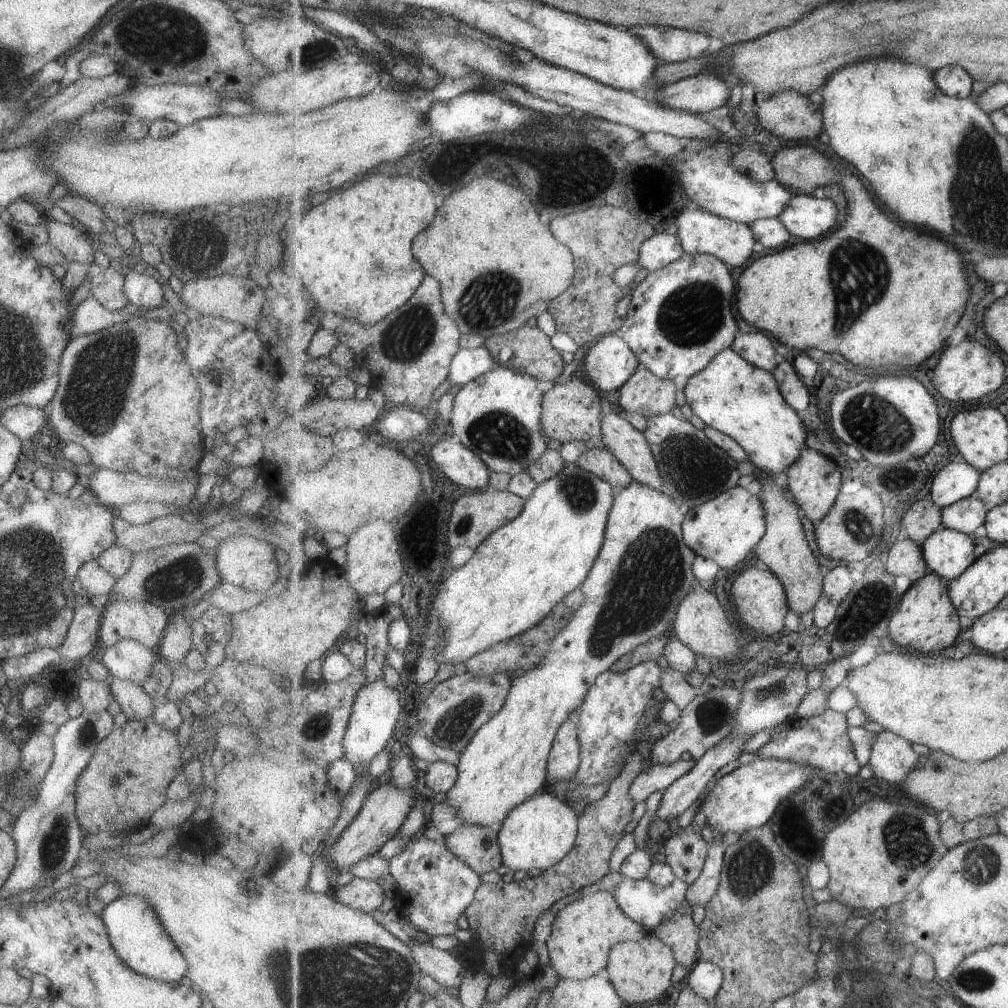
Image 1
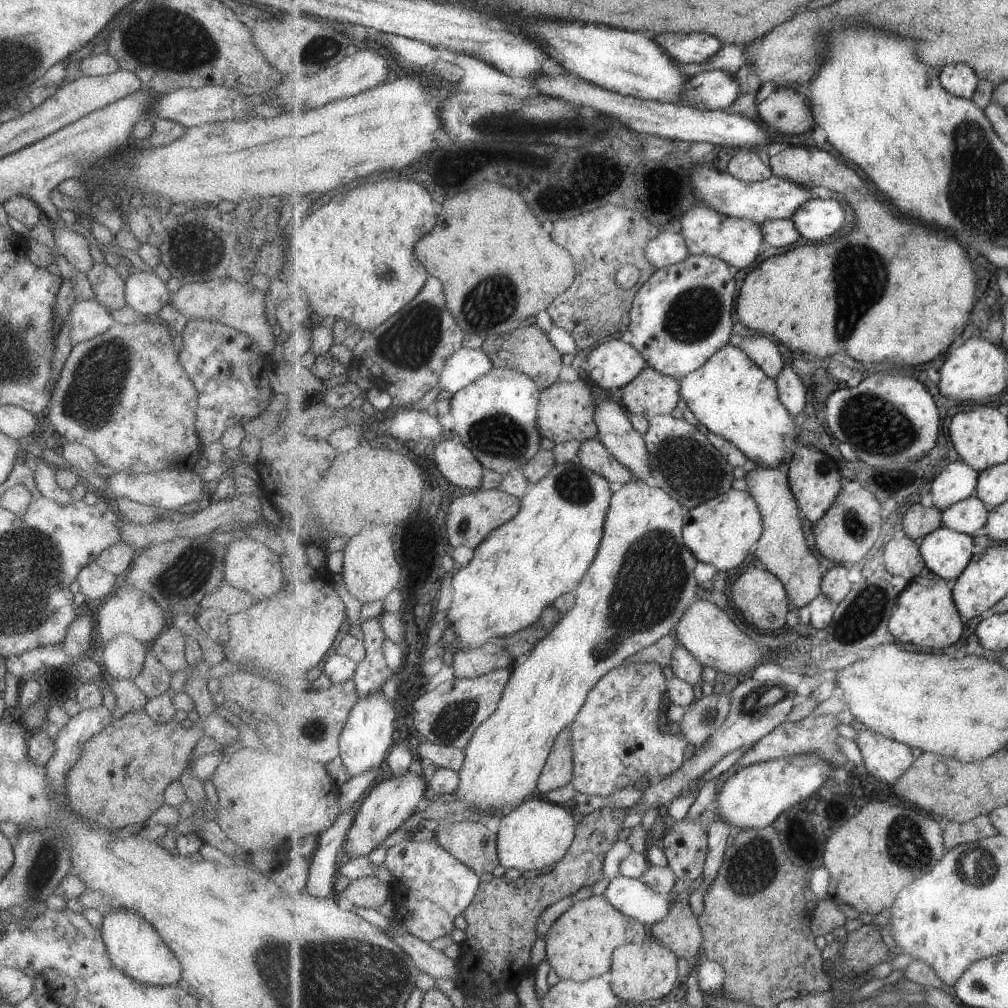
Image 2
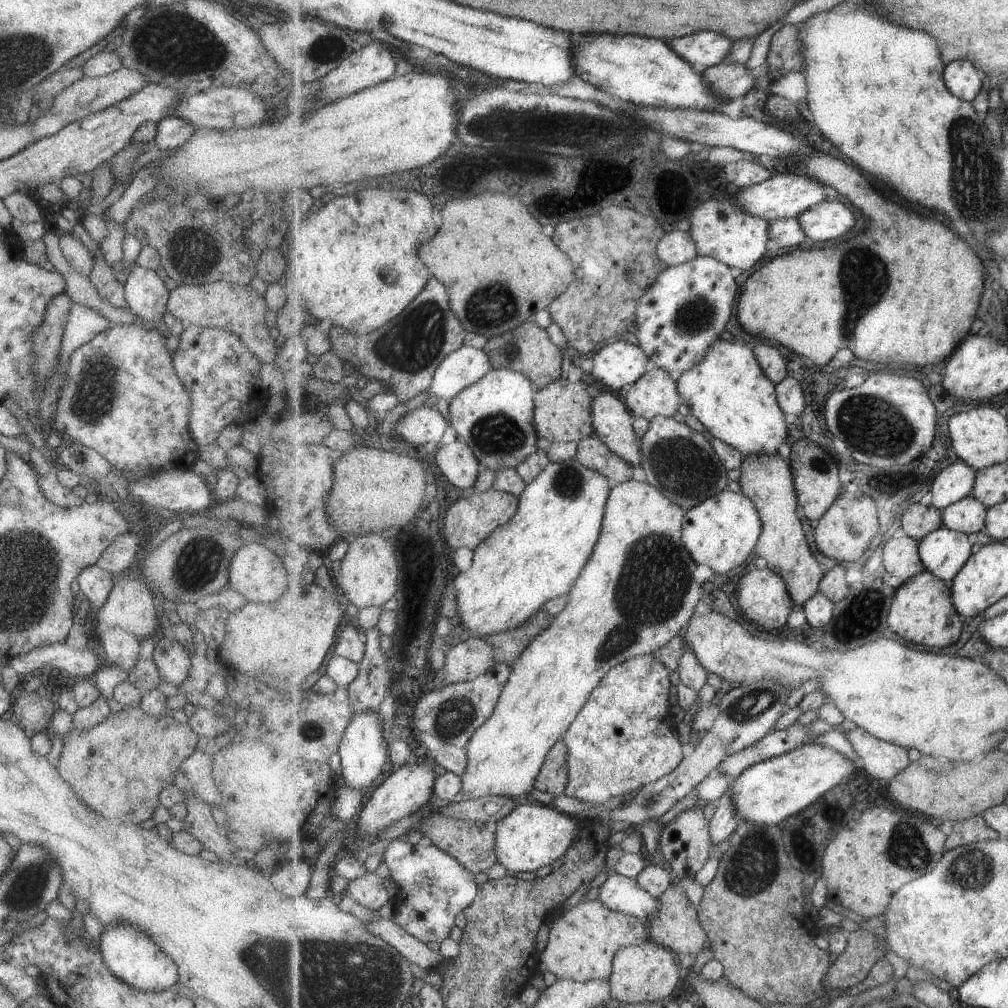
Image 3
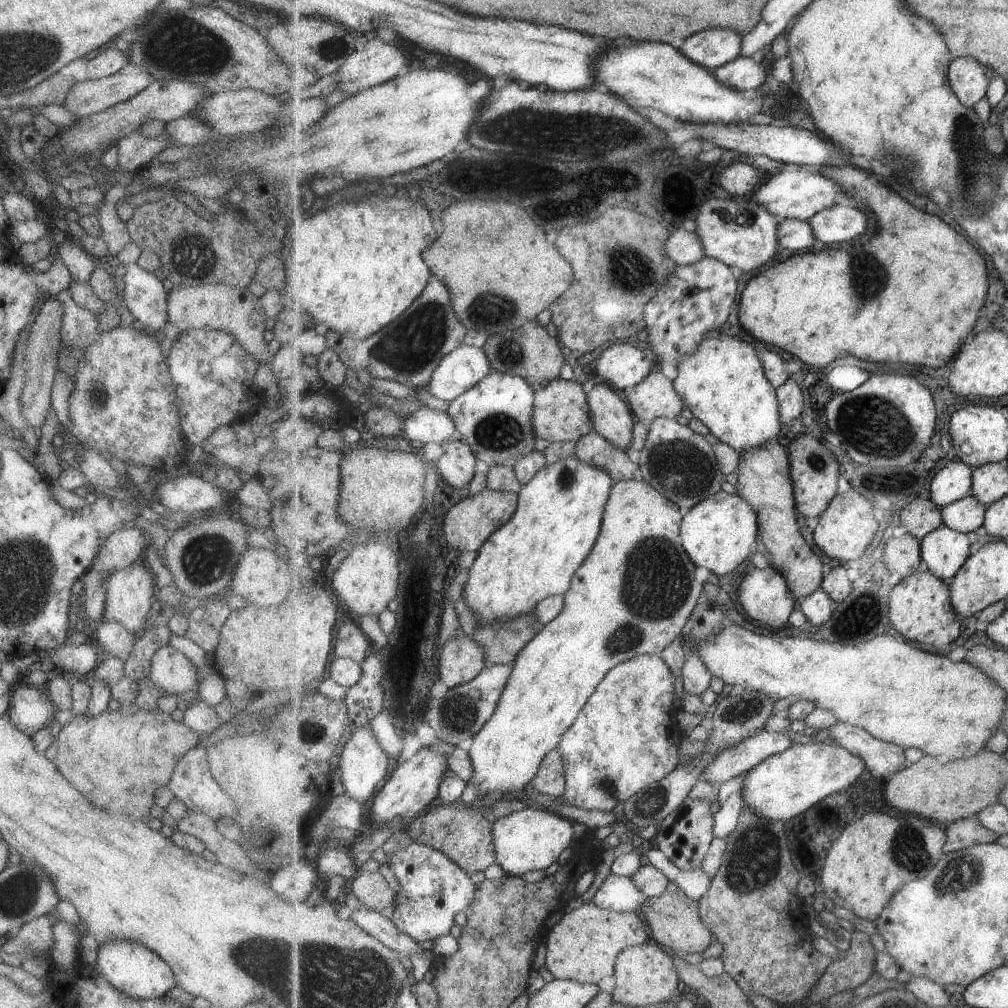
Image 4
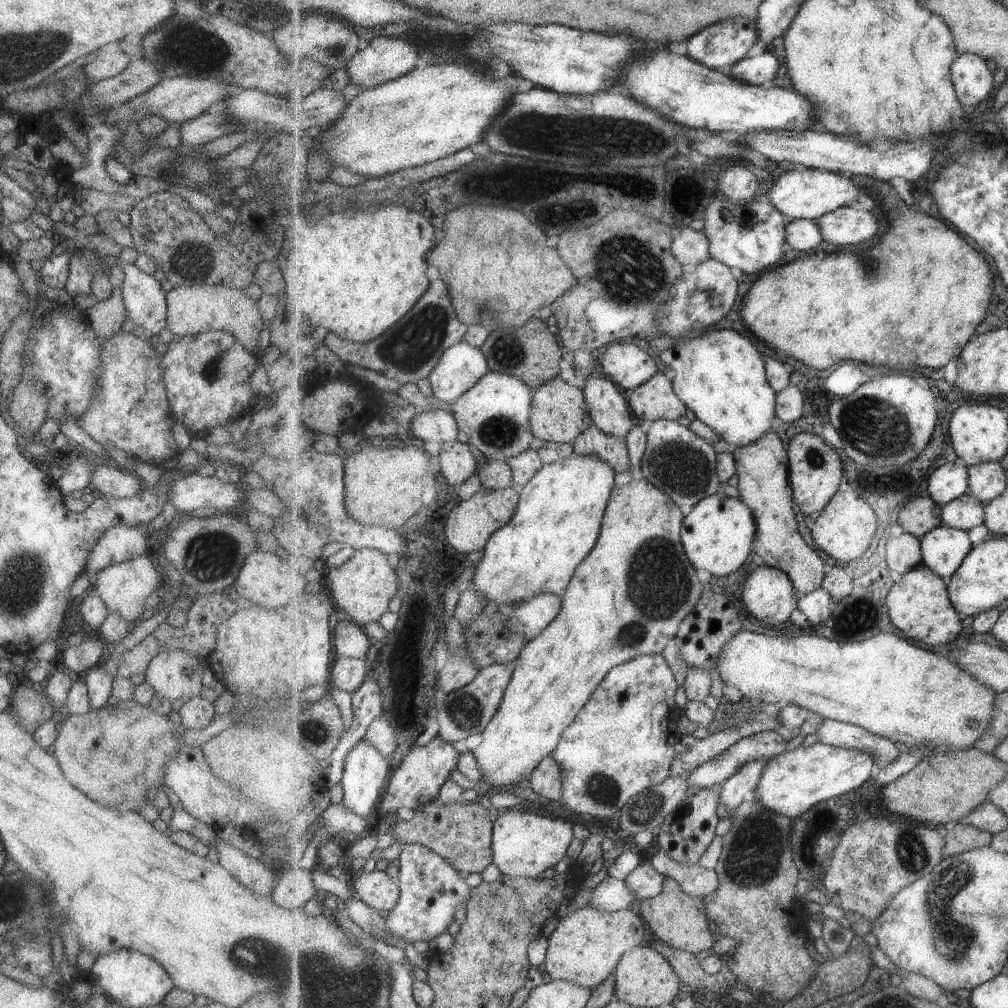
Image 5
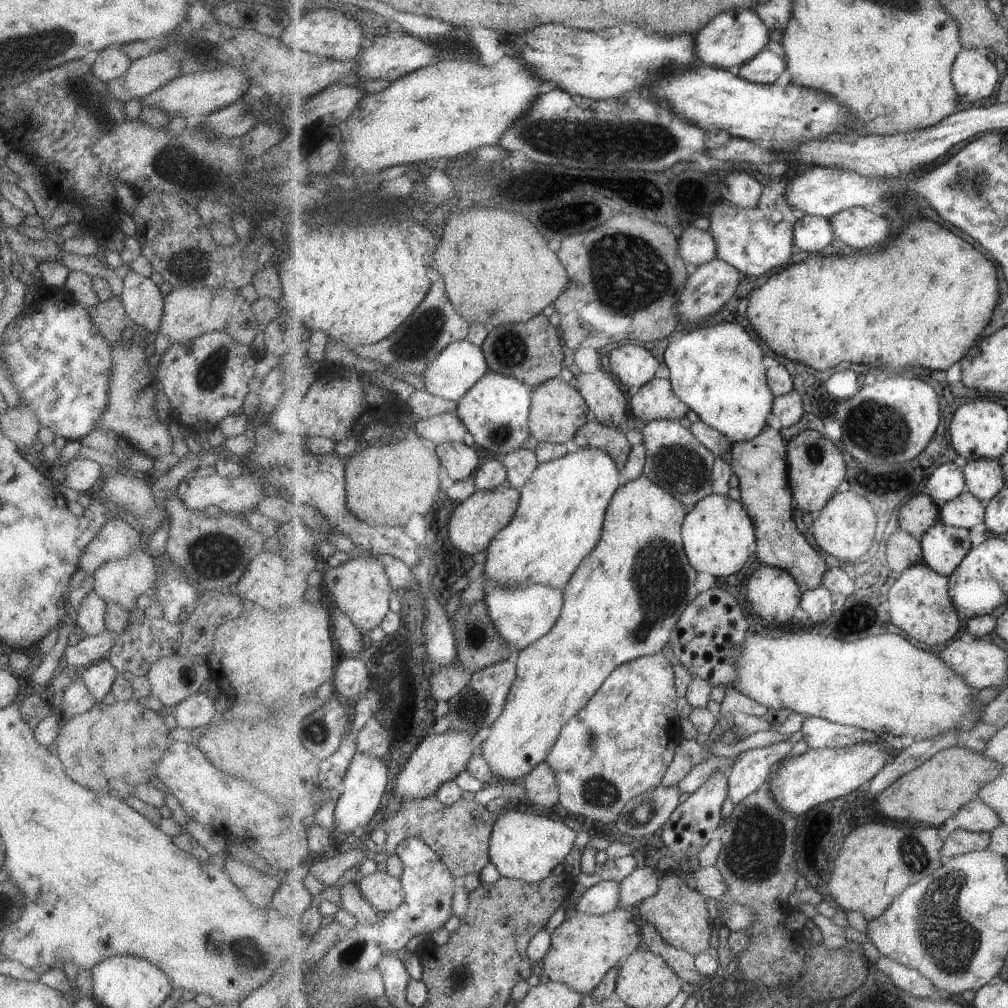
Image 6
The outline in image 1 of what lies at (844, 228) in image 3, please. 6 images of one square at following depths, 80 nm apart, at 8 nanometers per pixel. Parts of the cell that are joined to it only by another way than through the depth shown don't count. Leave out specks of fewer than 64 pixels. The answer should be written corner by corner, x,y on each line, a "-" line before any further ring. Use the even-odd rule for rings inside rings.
805,194
795,195
778,217
792,235
812,241
836,229
837,212
839,208
833,200

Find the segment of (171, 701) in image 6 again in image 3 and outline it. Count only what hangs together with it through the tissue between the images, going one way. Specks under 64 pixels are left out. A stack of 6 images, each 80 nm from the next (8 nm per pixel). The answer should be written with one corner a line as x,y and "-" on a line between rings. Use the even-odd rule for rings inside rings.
164,636
155,643
152,664
165,682
178,686
190,667
190,656
177,641

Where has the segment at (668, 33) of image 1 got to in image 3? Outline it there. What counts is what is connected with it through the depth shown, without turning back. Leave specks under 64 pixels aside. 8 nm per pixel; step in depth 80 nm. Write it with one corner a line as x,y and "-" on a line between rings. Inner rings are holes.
695,32
691,36
669,42
681,58
691,64
703,64
707,69
723,63
733,43
717,32

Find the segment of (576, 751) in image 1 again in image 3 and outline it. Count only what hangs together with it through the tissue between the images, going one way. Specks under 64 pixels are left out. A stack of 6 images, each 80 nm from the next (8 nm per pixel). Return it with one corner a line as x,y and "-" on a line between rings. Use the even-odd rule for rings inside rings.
561,738
547,755
546,763
535,781
534,788
556,796
565,793
570,782
569,764
567,743

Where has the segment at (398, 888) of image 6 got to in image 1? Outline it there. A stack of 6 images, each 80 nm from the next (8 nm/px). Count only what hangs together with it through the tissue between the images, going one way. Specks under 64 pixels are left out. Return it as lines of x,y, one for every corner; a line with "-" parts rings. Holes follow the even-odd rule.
354,877
349,884
333,890
333,893
341,904
373,913
387,899
379,883
377,880

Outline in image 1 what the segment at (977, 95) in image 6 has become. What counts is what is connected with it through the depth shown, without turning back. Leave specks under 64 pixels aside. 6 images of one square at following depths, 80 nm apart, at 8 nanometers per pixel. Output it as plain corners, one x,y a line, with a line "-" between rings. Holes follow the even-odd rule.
947,65
934,74
939,88
950,97
966,99
972,96
974,78
971,73
959,65

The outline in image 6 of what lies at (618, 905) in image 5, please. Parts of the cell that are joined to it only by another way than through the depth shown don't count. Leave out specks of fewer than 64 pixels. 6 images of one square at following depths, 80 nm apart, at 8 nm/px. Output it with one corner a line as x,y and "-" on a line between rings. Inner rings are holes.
602,880
577,900
576,910
579,913
602,915
619,908
619,901
620,883

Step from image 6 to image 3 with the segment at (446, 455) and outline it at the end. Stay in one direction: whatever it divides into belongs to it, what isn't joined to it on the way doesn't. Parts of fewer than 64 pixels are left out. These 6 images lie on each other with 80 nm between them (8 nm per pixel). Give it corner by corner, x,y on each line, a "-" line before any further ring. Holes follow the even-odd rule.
463,440
441,444
435,455
436,464
454,486
471,488
475,486
479,473
480,460
473,449

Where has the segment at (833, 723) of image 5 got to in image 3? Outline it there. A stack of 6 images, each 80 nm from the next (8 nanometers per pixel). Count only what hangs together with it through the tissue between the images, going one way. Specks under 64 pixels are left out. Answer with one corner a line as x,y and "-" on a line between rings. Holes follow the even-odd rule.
855,727
845,735
857,752
863,768
867,768
867,772
875,778
891,782
912,763
907,747
880,739
864,728

